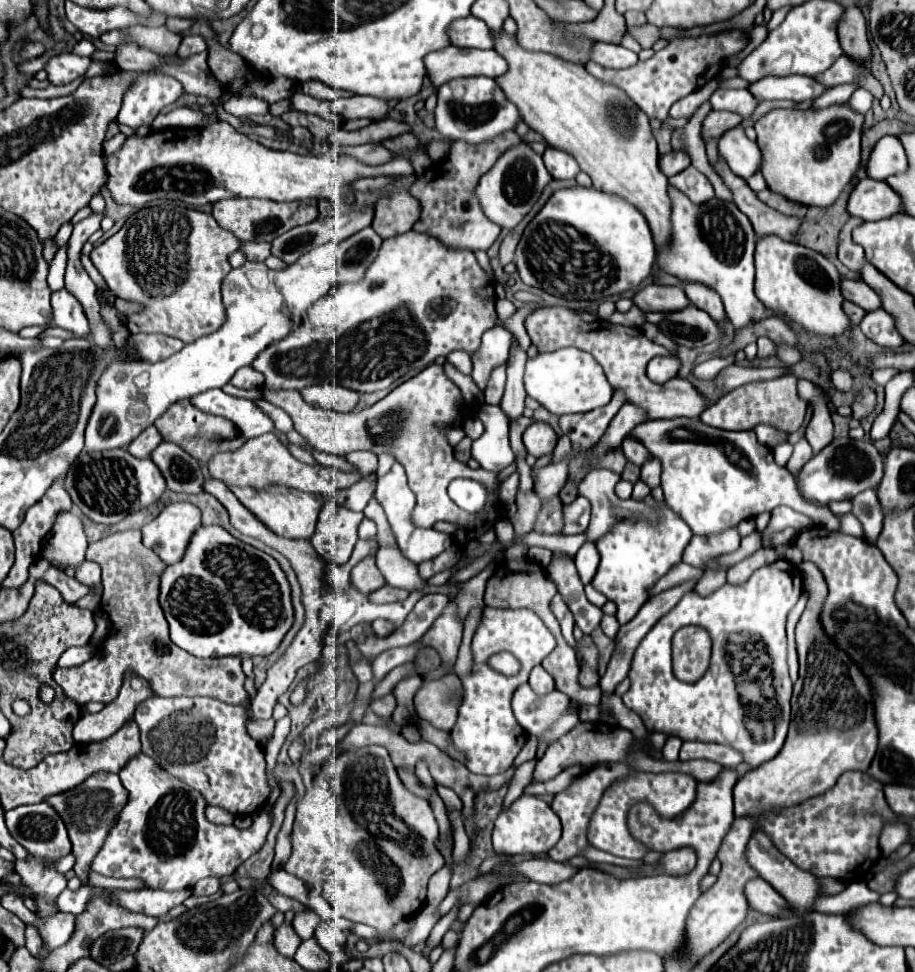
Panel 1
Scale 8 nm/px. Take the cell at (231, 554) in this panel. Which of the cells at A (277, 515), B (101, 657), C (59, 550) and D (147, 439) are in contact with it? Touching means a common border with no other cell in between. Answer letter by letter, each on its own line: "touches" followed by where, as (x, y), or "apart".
A: apart
B: touches (168, 627)
C: apart
D: apart

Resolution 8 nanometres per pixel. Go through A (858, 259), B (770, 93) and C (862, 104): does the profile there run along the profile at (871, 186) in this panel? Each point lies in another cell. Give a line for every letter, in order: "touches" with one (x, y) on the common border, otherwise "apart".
A: touches (857, 218)
B: apart
C: apart

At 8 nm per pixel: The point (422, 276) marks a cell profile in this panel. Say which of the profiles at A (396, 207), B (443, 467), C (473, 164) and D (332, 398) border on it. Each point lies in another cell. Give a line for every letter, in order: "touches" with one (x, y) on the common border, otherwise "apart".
A: touches (397, 234)
B: touches (282, 388)
C: touches (441, 241)
D: touches (330, 382)

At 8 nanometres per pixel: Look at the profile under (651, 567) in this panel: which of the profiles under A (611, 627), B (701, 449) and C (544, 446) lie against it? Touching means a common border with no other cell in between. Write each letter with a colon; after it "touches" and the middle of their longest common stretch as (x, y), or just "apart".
A: touches (618, 620)
B: touches (679, 517)
C: apart

